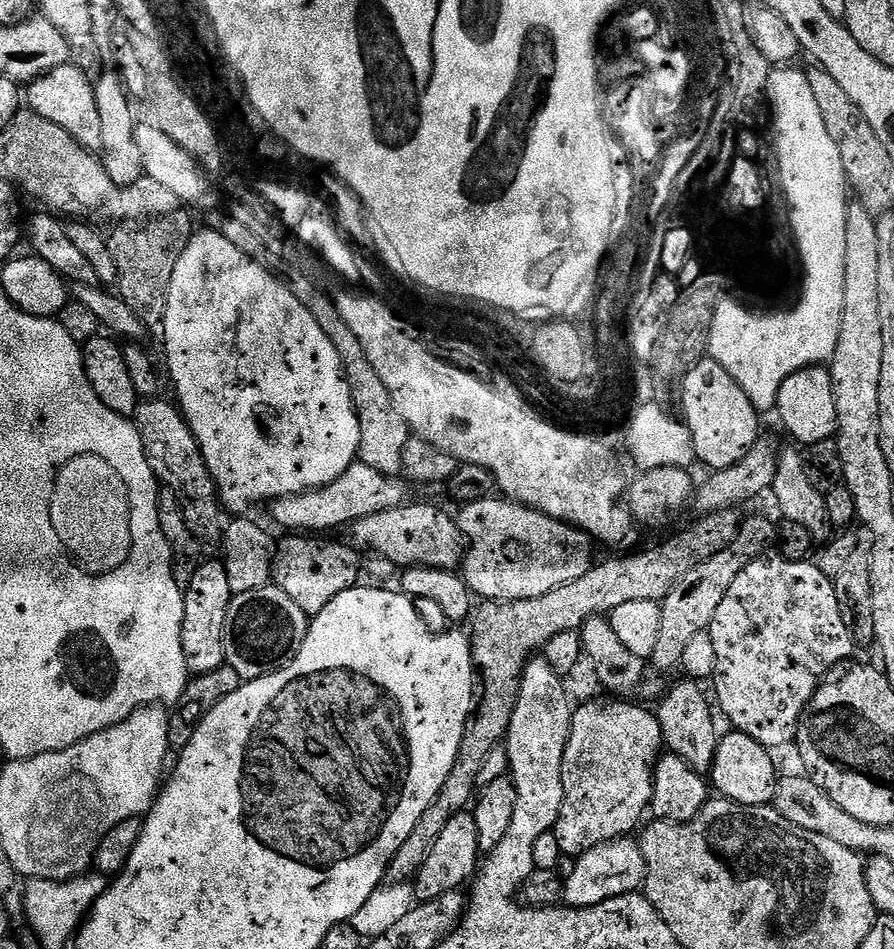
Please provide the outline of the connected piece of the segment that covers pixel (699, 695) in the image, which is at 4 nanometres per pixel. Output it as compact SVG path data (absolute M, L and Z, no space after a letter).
M680 678L673 688L671 685L660 697L655 713L667 751L684 760L694 771L708 774L712 770L721 733L716 732L716 720L712 717L713 705L704 701L704 692L700 688L703 687L697 681Z

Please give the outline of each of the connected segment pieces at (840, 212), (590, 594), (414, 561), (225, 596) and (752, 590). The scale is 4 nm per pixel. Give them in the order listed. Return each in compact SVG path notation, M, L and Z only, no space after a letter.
M776 66L769 71L766 100L770 105L770 116L777 120L781 133L780 157L783 164L784 183L795 211L796 230L799 232L804 259L808 263L808 286L804 303L789 313L756 315L726 302L723 307L713 310L713 324L710 326L707 355L718 361L746 390L746 398L761 414L770 413L776 407L780 387L792 374L812 365L823 365L831 361L834 346L838 346L838 334L842 322L842 282L846 270L846 210L850 203L848 179L842 166L842 154L834 146L834 138L826 130L818 102L810 90L808 72L799 72L796 66Z
M723 508L721 512L710 512L699 517L693 528L648 548L645 552L636 552L633 556L616 556L613 560L593 563L589 572L582 574L569 584L558 586L558 590L550 590L541 597L526 598L522 601L484 600L475 609L471 617L470 639L472 641L472 660L476 664L478 684L482 691L478 703L466 722L466 730L462 730L462 742L458 746L458 758L454 758L454 766L450 775L438 790L434 802L418 818L418 826L410 830L410 838L402 842L399 850L393 854L388 864L387 879L392 882L408 882L420 871L420 867L430 858L430 850L434 850L443 828L450 823L454 814L465 811L473 803L477 795L478 774L486 763L486 758L494 748L505 743L510 718L514 718L514 706L518 706L518 694L522 686L522 674L528 661L533 659L550 638L567 632L579 632L584 623L595 616L607 617L618 606L626 602L654 600L663 602L694 570L694 566L702 566L714 558L714 554L726 550L730 542L738 534L742 523L736 508Z
M405 502L398 508L388 508L385 512L370 514L370 518L362 518L350 525L350 543L353 548L361 553L368 551L377 552L384 560L397 564L397 569L406 568L446 568L456 570L461 567L465 557L466 541L461 535L457 521L452 516L448 517L440 508L432 504L411 504Z
M219 559L208 560L197 564L194 578L183 589L184 613L182 614L182 650L186 658L189 673L199 674L218 670L226 662L224 659L224 639L226 638L226 610L230 610L230 602L234 593L230 590L230 578L226 575L226 566Z
M779 554L759 556L746 566L746 570L742 570L742 574L738 574L738 578L734 578L707 632L710 638L714 638L714 650L718 657L714 677L715 703L718 708L720 703L725 718L732 723L729 725L735 731L750 734L754 742L769 750L784 748L787 744L789 747L795 741L800 717L804 715L816 689L833 671L831 668L835 664L843 665L851 661L852 651L858 648L850 630L846 630L846 622L842 622L833 577L822 574L814 562L787 560Z

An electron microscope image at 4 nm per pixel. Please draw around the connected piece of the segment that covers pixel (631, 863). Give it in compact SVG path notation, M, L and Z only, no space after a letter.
M632 838L611 840L599 844L576 857L574 874L564 880L563 903L569 908L589 908L598 906L610 898L624 896L628 892L636 892L643 885L646 874L646 862L642 858L639 843Z

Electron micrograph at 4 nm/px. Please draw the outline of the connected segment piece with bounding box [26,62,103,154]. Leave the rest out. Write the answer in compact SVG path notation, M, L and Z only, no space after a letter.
M69 62L56 67L27 85L26 104L31 111L66 130L89 152L98 154L103 148L103 135L94 84L91 78L89 80L74 64Z

